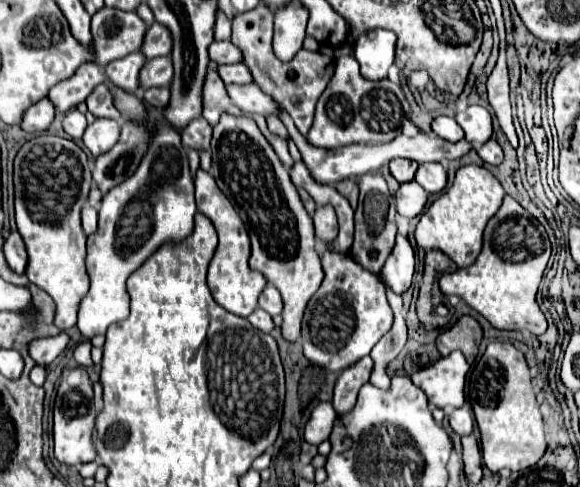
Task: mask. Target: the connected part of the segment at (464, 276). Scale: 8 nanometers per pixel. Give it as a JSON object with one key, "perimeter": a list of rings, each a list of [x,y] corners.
{"perimeter":[[[506,196],[484,230],[484,246],[478,260],[468,268],[444,274],[440,278],[440,290],[446,296],[456,294],[464,298],[470,308],[480,312],[498,330],[528,328],[532,334],[544,334],[546,316],[536,302],[536,292],[548,258],[550,240],[544,226],[512,196]]]}

